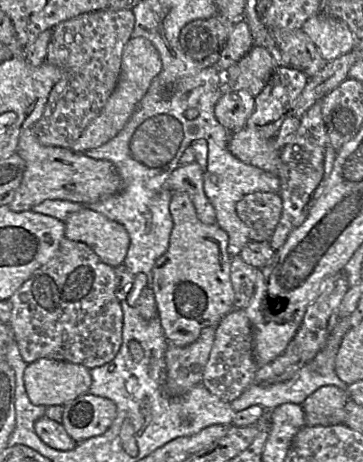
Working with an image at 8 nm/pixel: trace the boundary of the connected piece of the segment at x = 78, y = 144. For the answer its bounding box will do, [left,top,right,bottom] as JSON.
[73,37,161,152]

